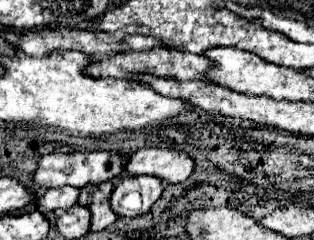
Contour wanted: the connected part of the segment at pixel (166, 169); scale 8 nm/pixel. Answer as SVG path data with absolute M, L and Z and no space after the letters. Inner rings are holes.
M142 148L128 158L126 174L130 176L150 174L164 182L176 184L176 182L184 182L192 174L194 166L196 166L194 160L182 150Z

